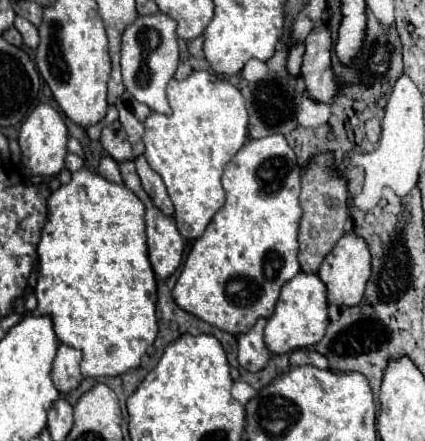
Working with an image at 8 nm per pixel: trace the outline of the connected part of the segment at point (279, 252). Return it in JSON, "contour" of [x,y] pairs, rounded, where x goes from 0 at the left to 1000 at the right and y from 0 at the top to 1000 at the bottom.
{"contour":[[[661,304],[581,317],[581,327],[529,376],[520,408],[529,431],[529,467],[501,490],[478,535],[454,549],[454,562],[431,599],[426,626],[407,653],[407,676],[421,698],[548,762],[586,753],[605,721],[633,721],[647,707],[647,689],[666,644],[675,644],[704,617],[704,404],[708,385],[699,376],[694,345]]]}

